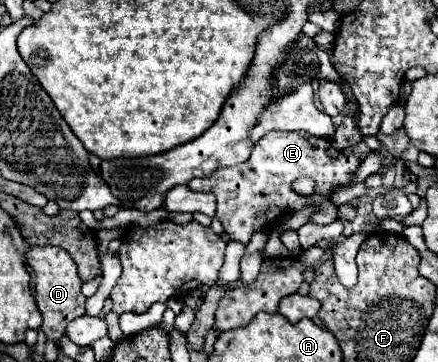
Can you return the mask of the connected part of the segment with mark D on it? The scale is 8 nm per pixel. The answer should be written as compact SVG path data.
M46 245L46 247L30 247L28 253L26 253L26 261L28 261L28 265L34 271L36 303L38 303L38 309L42 311L42 317L44 317L42 331L44 331L44 335L46 335L48 341L58 343L60 337L64 335L66 325L72 319L82 317L86 313L84 311L86 297L80 293L82 281L80 281L80 277L76 273L76 265L74 265L72 257L68 255L68 251L64 251L60 247L52 247L52 245Z

